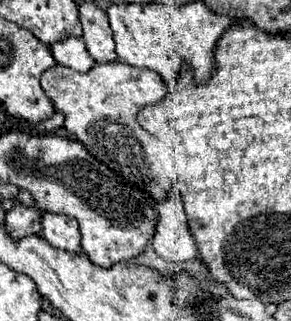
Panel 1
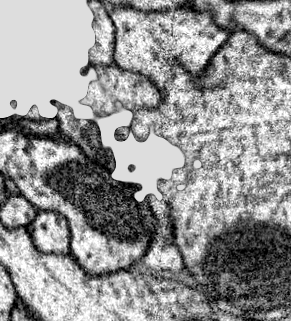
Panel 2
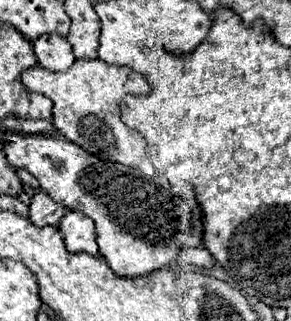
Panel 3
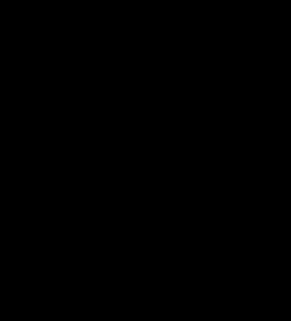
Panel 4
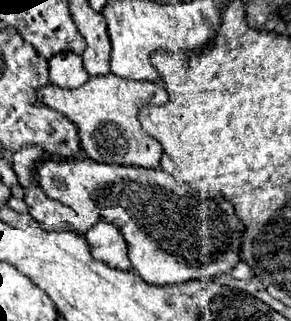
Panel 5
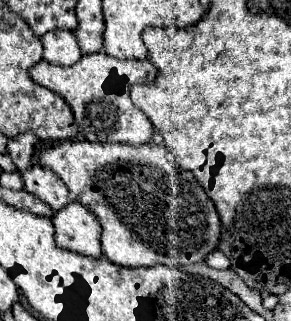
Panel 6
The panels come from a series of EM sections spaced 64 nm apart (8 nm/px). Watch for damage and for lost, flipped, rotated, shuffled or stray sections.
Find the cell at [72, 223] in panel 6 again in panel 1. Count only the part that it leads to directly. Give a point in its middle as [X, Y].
[61, 233]

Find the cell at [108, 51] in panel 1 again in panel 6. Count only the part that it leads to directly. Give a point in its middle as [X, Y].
[91, 24]

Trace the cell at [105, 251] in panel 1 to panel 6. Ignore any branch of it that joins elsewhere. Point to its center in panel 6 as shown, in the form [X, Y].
[150, 215]

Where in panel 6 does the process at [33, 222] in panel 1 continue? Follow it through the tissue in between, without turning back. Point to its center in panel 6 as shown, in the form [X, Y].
[44, 185]

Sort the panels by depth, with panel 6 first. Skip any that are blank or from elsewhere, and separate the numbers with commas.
6, 5, 3, 2, 1

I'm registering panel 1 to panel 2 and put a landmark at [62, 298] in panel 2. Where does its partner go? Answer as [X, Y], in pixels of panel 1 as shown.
[83, 294]

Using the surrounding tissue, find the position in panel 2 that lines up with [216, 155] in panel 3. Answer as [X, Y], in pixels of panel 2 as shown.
[222, 165]

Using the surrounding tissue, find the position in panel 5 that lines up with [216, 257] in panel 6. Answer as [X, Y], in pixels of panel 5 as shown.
[250, 269]

